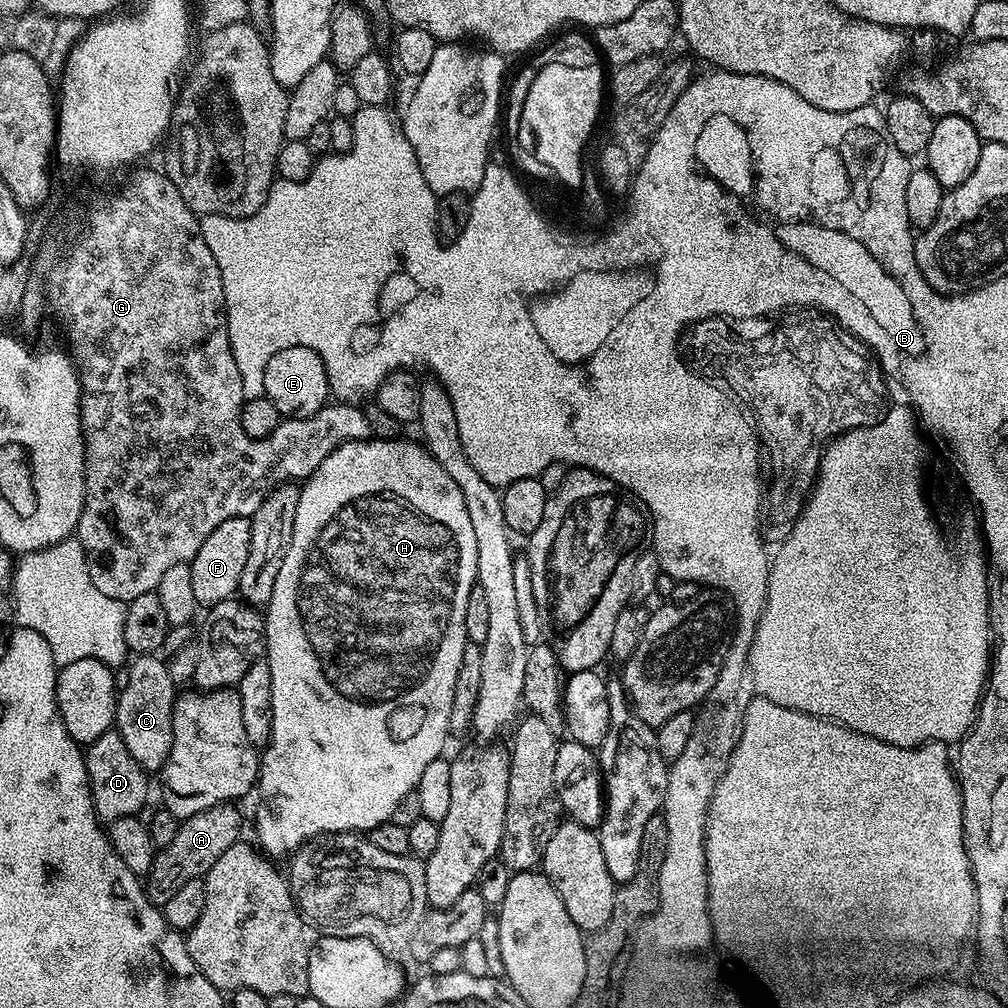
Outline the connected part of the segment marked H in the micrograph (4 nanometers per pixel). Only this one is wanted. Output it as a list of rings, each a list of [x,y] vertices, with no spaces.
[[[404,439],[347,440],[324,459],[322,466],[318,466],[318,470],[314,470],[314,474],[303,481],[300,488],[292,541],[274,578],[274,590],[264,616],[264,646],[270,668],[272,736],[260,756],[260,805],[256,808],[255,843],[259,851],[269,857],[287,857],[297,848],[325,834],[367,833],[387,821],[402,798],[415,793],[422,770],[441,755],[440,747],[448,732],[452,699],[456,696],[455,688],[458,688],[460,663],[466,643],[466,602],[477,583],[477,543],[474,542],[470,514],[466,514],[466,504],[462,502],[462,492],[454,486],[454,482],[450,482],[442,466],[438,466],[423,443],[416,441],[415,444],[412,440]]]

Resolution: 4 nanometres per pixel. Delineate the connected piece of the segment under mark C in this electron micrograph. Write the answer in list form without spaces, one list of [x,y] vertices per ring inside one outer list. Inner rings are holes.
[[[133,655],[127,661],[127,668],[128,673],[125,674],[124,680],[122,676],[122,683],[118,688],[114,731],[120,735],[122,742],[126,744],[126,750],[130,750],[130,758],[134,758],[134,762],[138,762],[138,766],[144,768],[145,772],[156,774],[164,765],[172,745],[172,707],[176,704],[178,688],[170,678],[167,663],[159,655]]]

